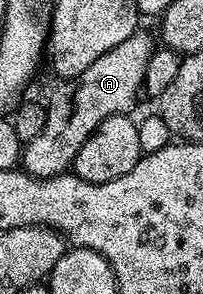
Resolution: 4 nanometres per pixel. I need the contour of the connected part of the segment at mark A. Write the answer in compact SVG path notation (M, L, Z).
M137 30L121 46L113 46L109 54L101 54L85 74L81 74L77 79L70 82L60 83L59 89L51 96L51 101L46 101L47 117L45 118L45 130L33 138L33 142L22 145L21 148L21 168L31 176L36 176L38 180L47 180L51 176L62 176L74 165L77 158L77 150L85 146L85 142L97 130L97 126L110 116L122 116L130 113L131 107L138 102L139 96L143 92L143 79L145 78L145 66L149 66L149 58L155 53L157 40L154 35Z

